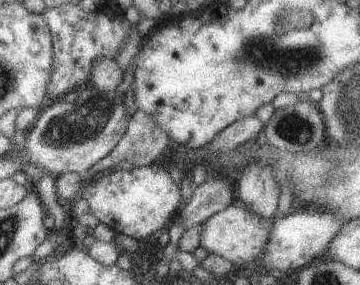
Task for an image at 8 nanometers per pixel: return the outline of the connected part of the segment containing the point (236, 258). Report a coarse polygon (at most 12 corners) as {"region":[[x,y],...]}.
{"region":[[231,203],[204,220],[200,246],[247,269],[268,241]]}

